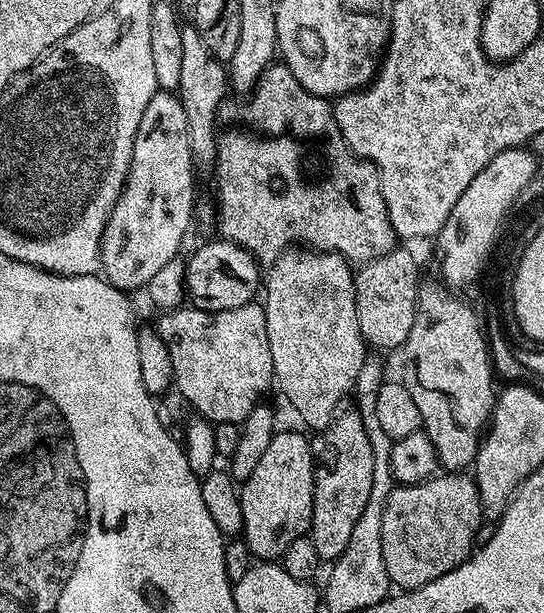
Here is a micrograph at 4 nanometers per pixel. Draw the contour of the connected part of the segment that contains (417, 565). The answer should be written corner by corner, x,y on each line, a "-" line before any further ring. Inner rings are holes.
447,472
445,475
435,475
415,485
395,487
388,495
388,503
382,516
382,554
384,567
391,582
402,591
419,589
469,561
471,553
476,548
474,541
477,529
483,520
478,485
474,482
473,476
465,472

